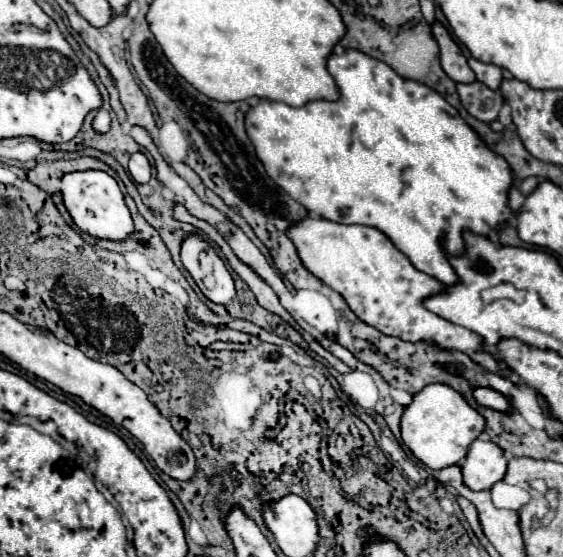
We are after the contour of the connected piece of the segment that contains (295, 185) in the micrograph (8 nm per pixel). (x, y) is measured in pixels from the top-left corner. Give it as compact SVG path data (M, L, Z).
M346 49L342 55L332 53L326 59L326 69L334 77L336 87L340 91L340 97L336 101L318 99L318 101L310 101L310 103L302 105L302 107L290 107L290 105L284 105L284 103L272 103L268 99L260 99L258 105L254 105L254 107L250 107L246 111L244 125L246 125L248 137L252 139L256 157L264 163L264 169L268 171L268 177L280 189L284 189L288 195L292 195L292 199L296 199L300 205L304 205L312 215L318 215L322 219L330 219L330 221L336 221L336 223L360 223L360 225L376 227L394 243L394 247L398 251L402 251L410 259L410 263L418 271L438 279L444 285L456 283L458 277L456 277L452 265L446 261L446 255L442 253L442 247L440 247L438 239L442 235L448 235L446 249L448 249L450 255L458 255L458 253L462 253L462 247L464 247L462 245L462 229L470 229L470 231L474 231L478 235L488 235L490 229L496 229L500 223L508 221L508 217L510 217L508 189L512 185L512 171L508 171L508 163L504 163L504 159L500 159L500 155L492 153L482 143L482 139L464 123L464 119L458 115L458 111L442 95L438 95L436 91L432 91L424 83L402 79L384 61L374 59L370 55L364 55L362 51L356 51L356 49Z

